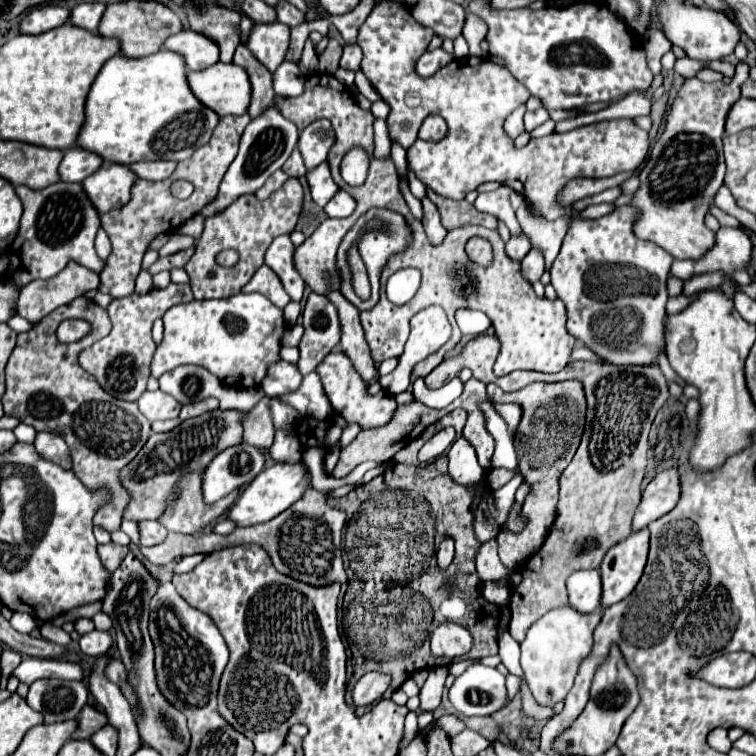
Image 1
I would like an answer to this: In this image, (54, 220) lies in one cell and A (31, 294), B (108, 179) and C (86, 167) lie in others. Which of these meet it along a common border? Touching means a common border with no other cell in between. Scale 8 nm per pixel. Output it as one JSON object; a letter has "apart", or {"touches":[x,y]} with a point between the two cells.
{"A":{"touches":[61,271]},"B":{"touches":[90,198]},"C":{"touches":[70,181]}}

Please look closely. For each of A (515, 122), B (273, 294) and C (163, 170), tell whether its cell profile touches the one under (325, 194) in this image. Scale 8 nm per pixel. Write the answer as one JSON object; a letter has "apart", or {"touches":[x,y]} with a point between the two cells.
{"A":"apart","B":"apart","C":"apart"}

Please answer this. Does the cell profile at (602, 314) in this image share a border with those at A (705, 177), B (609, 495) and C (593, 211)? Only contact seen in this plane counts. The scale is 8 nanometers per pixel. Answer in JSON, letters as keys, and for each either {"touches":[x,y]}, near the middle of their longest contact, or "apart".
{"A":{"touches":[645,239]},"B":{"touches":[629,364]},"C":{"touches":[595,218]}}

